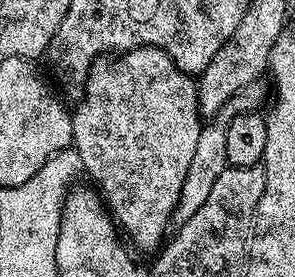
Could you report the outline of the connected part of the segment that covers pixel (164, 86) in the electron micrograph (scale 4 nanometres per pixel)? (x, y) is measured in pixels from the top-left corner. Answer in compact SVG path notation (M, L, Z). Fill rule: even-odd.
M145 45L139 49L129 49L126 53L119 53L113 59L99 59L95 61L90 67L90 74L86 77L84 96L75 105L78 106L73 106L72 109L72 116L74 118L74 140L72 148L82 161L85 176L88 175L92 180L98 181L94 183L96 183L106 202L107 210L109 210L115 222L120 226L121 232L127 238L130 236L134 240L135 246L133 245L133 248L135 250L137 250L136 248L155 248L154 250L157 250L167 236L166 224L171 224L174 209L178 206L181 187L184 183L184 175L188 173L188 166L192 163L192 154L196 152L196 143L200 140L200 131L204 124L198 111L198 86L195 78L189 73L180 71L176 67L174 60L163 49Z

